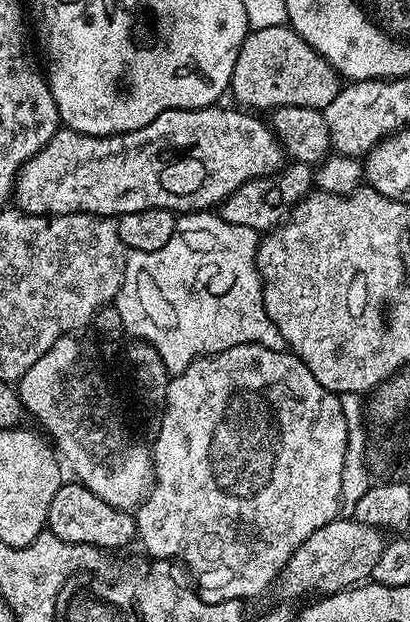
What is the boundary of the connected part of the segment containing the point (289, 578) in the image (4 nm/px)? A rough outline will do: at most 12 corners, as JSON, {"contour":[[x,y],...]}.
{"contour":[[339,517],[278,576],[283,602],[365,582],[381,530]]}

